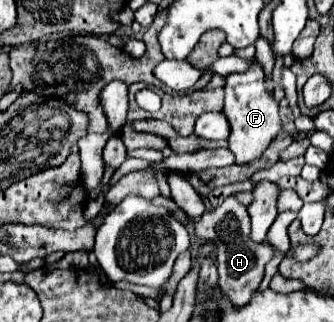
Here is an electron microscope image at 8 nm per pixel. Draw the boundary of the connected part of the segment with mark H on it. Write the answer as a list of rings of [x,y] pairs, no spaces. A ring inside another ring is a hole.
[[[227,198],[219,208],[213,212],[203,214],[195,222],[195,236],[215,244],[217,250],[217,268],[219,268],[219,288],[229,294],[231,302],[243,306],[249,302],[251,294],[259,288],[263,280],[263,270],[269,260],[275,258],[275,248],[265,242],[253,242],[249,236],[249,214],[243,204],[235,198]]]

